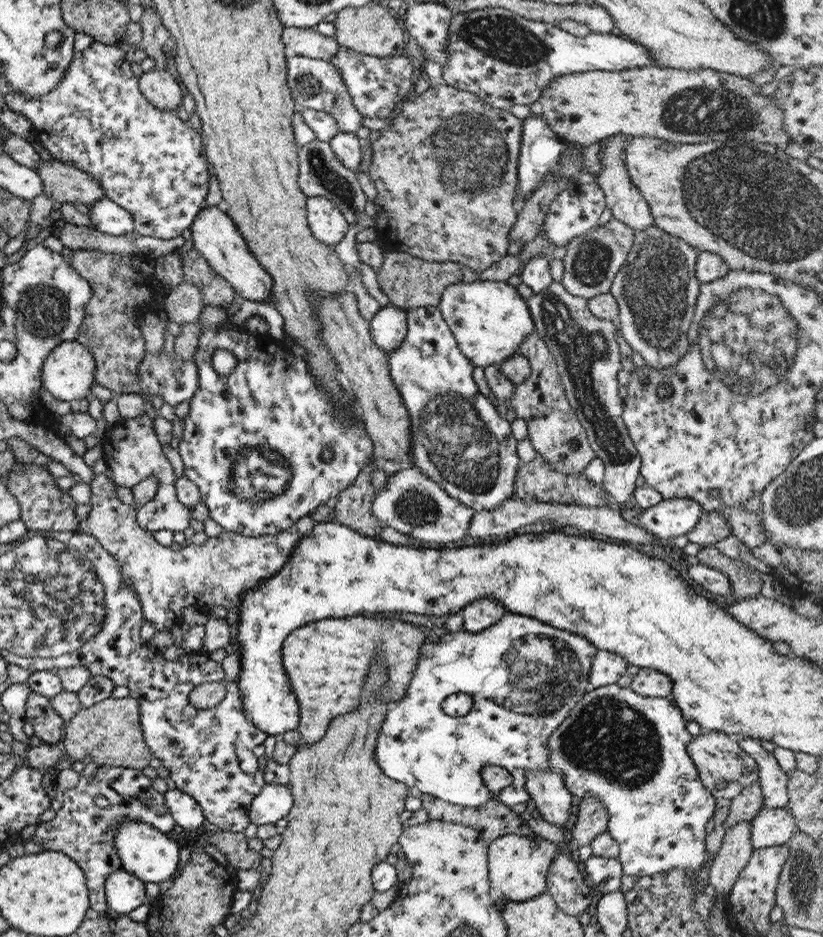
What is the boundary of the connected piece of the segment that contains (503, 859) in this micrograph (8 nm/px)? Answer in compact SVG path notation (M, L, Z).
M503 835L494 838L489 844L487 849L487 868L488 868L488 881L491 888L499 890L507 902L525 902L531 900L539 894L546 893L546 874L555 858L555 855L560 852L562 844L554 843L541 837L529 838L528 836L519 835Z

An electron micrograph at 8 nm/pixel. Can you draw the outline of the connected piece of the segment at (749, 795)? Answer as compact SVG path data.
M755 781L746 786L735 798L730 800L728 815L725 819L725 831L733 823L750 821L762 807L762 802L763 795L760 783Z

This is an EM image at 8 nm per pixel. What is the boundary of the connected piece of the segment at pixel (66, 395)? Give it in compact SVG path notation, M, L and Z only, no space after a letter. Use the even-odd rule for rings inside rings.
M77 341L61 342L43 359L41 367L42 388L55 400L75 404L81 398L88 398L94 382L95 361L88 348Z

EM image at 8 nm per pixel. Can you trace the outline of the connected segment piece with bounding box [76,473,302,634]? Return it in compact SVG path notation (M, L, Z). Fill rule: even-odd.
M104 474L95 475L91 482L91 498L89 498L89 513L78 522L77 532L90 534L107 555L115 559L122 578L128 586L132 586L136 599L139 601L143 620L151 622L156 632L168 632L174 625L180 623L179 618L185 606L210 609L212 606L224 606L231 608L237 606L240 594L247 589L256 587L263 579L273 576L283 564L289 560L289 556L295 549L296 542L302 534L293 524L288 529L274 535L243 536L229 531L221 531L217 537L207 537L201 546L182 545L179 550L171 550L161 546L153 539L151 531L146 531L136 523L133 505L124 504L117 498L115 488L111 480Z

